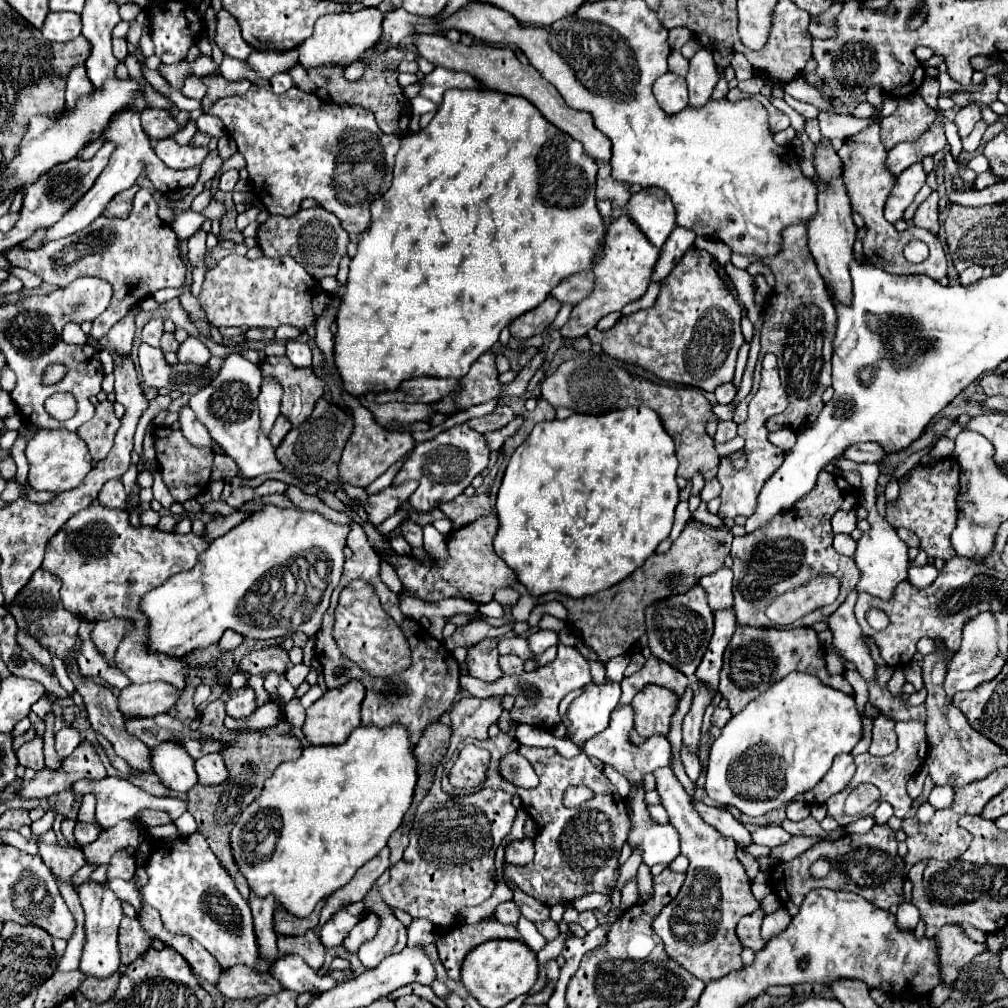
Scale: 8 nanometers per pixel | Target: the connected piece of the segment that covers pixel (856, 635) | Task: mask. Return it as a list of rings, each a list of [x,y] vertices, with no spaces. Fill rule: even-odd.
[[[852,590],[840,608],[826,620],[834,632],[834,646],[844,654],[848,662],[856,664],[856,670],[864,680],[874,680],[874,660],[864,644],[864,632],[854,618],[854,604],[858,590]]]

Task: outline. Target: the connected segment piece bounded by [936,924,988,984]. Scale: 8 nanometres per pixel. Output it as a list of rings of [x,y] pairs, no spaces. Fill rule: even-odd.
[[[960,924],[944,926],[940,934],[936,934],[936,940],[940,944],[940,968],[944,974],[944,984],[952,984],[964,964],[988,950],[986,944],[970,940],[960,928]]]

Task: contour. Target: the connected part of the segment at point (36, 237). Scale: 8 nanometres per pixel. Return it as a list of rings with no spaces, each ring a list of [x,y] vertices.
[[[40,228],[40,230],[36,230],[36,234],[32,234],[32,238],[24,240],[20,246],[24,246],[26,250],[36,250],[36,248],[42,246],[42,242],[44,242],[44,234],[46,234],[46,228]]]

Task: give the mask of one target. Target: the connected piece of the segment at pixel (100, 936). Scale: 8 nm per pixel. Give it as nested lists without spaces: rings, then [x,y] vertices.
[[[88,880],[84,884],[80,884],[78,888],[78,896],[86,914],[86,944],[82,950],[82,960],[80,960],[80,970],[88,976],[96,976],[96,978],[106,978],[112,972],[118,970],[120,966],[120,954],[118,954],[118,926],[122,920],[122,902],[118,900],[118,896],[102,882],[94,882]]]

